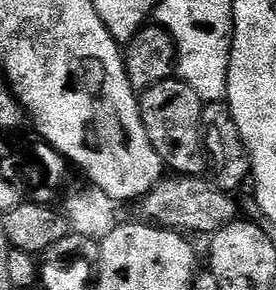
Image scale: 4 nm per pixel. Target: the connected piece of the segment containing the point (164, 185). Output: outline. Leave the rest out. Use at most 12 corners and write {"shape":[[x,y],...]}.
{"shape":[[171,174],[142,197],[142,219],[214,234],[240,215],[210,179]]}

